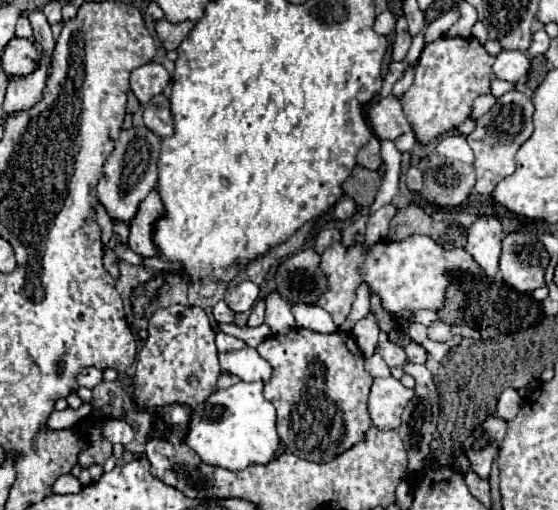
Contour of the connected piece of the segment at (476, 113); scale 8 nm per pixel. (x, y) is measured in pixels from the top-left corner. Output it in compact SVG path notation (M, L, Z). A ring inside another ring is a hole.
M480 95L480 97L472 103L472 113L470 113L470 117L472 117L472 119L482 117L484 113L488 113L488 111L494 107L494 103L496 103L496 97L492 97L492 95Z

